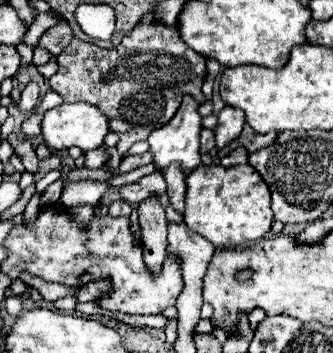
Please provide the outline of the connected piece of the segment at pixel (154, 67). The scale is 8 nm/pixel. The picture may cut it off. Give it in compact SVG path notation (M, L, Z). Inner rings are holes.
M145 18L111 50L73 38L57 56L59 70L49 78L49 84L65 102L81 100L101 110L109 120L109 128L119 136L117 152L123 158L135 142L147 140L153 130L165 126L175 116L185 92L199 104L207 102L201 92L207 72L205 62L201 54L181 42L173 26L147 22Z

